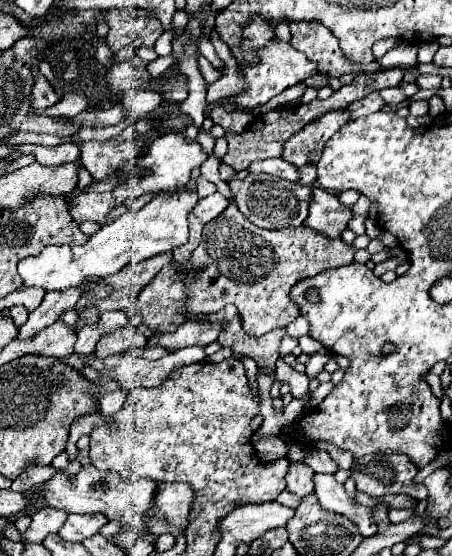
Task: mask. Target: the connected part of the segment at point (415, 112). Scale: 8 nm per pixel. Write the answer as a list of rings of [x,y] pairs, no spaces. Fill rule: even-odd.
[[[416,100],[408,108],[410,108],[410,116],[414,116],[414,118],[428,118],[428,102],[426,100]]]

